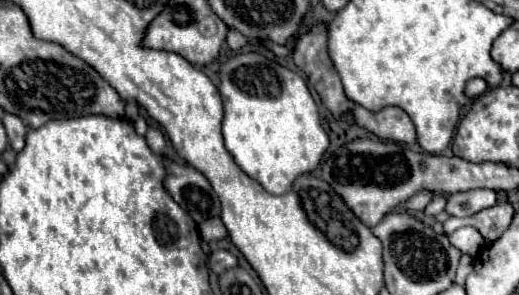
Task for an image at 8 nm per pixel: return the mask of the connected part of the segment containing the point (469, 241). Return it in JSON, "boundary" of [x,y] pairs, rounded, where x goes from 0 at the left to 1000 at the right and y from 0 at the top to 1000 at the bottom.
{"boundary":[[[836,756],[836,783],[848,790],[848,797],[859,797],[863,817],[867,817],[867,831],[875,831],[879,844],[886,844],[890,858],[909,864],[909,871],[921,864],[936,837],[929,797],[913,769],[886,769],[886,776],[879,776],[875,790],[863,797],[863,790],[855,790],[855,776],[852,776],[848,756]]]}

